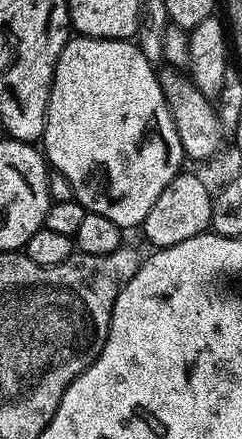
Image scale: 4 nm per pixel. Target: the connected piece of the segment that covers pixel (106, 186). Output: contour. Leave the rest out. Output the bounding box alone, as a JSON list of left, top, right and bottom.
[43,36,187,228]

